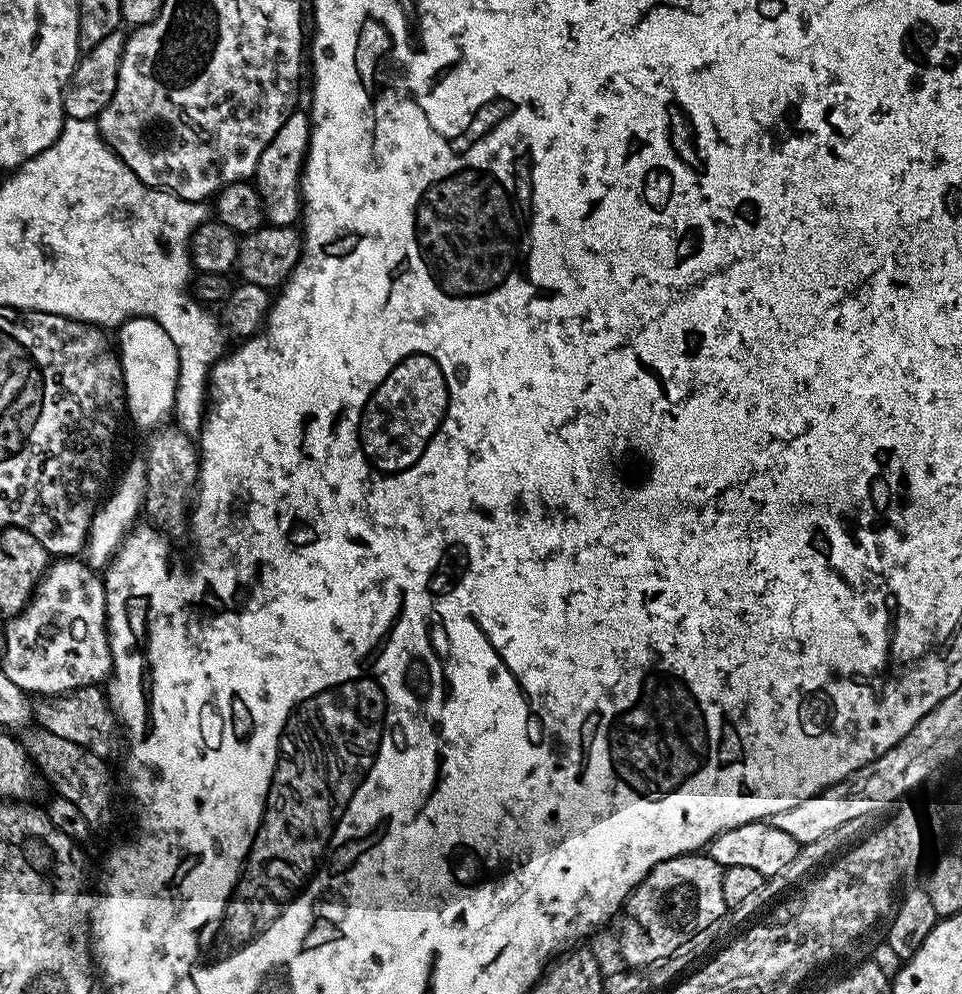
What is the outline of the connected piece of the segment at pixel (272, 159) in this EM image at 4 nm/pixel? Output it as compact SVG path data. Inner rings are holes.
M293 110L278 126L278 134L270 138L270 146L262 150L254 183L264 203L264 214L268 224L274 226L293 226L302 216L302 197L300 195L300 173L304 170L304 159L308 156L308 139L312 133L312 121L307 111Z

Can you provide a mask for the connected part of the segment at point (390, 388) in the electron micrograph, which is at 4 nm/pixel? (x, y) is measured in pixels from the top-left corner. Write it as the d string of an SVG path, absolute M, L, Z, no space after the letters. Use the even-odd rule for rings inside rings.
M432 356L403 357L392 365L384 381L377 386L376 395L369 396L364 407L360 418L360 445L364 447L364 455L384 474L398 474L407 468L415 468L447 412L448 380L442 374L440 364L434 362Z

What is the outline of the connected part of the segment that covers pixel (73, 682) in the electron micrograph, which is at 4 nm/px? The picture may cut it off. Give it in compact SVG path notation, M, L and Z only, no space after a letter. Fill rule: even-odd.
M53 559L27 606L5 624L2 671L25 694L62 697L82 687L103 685L113 673L104 581L83 559Z

